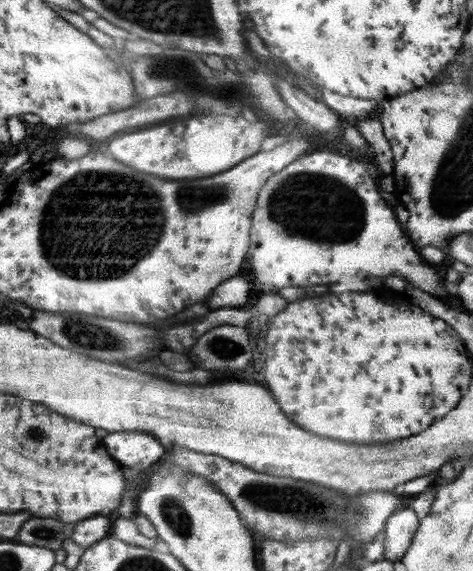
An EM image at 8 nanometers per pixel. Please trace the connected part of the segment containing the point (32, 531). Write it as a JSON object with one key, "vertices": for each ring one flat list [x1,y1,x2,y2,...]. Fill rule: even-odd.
{"vertices":[[32,516,19,530,19,542,27,546,41,546,57,550,73,534,73,524,62,520]]}

